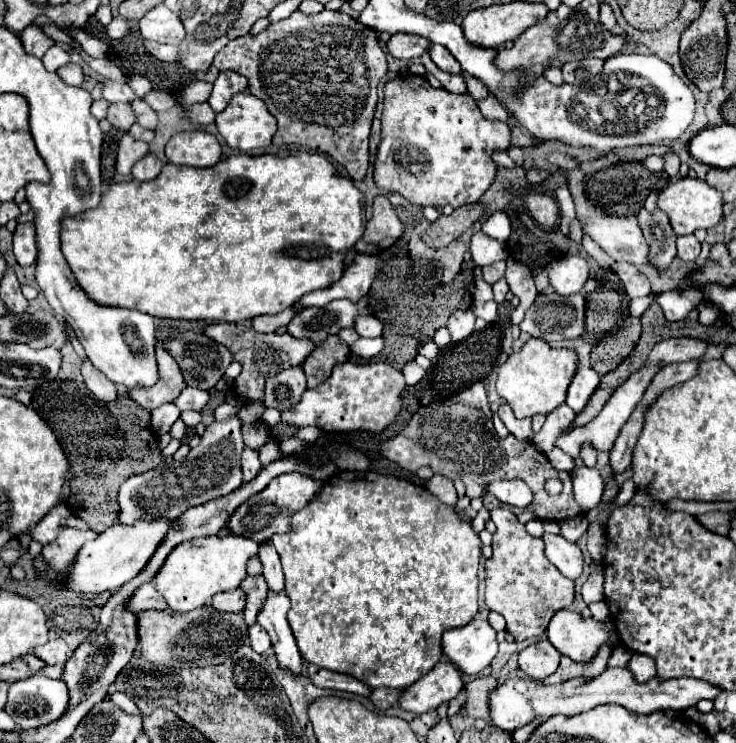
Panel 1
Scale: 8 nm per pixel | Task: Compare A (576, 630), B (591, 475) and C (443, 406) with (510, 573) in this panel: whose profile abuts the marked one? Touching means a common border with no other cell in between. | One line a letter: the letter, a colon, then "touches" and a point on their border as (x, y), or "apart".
A: touches (553, 615)
B: apart
C: touches (497, 506)

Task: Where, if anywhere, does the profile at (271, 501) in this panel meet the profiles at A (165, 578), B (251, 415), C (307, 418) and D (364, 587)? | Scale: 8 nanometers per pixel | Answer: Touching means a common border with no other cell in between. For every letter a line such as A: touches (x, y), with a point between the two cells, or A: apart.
A: touches (242, 536)
B: apart
C: apart
D: touches (295, 512)

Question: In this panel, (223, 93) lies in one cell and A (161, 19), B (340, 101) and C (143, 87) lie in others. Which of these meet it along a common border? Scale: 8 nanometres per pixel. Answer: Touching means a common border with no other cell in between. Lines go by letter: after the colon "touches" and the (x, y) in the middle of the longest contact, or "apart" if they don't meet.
A: apart
B: touches (240, 73)
C: apart

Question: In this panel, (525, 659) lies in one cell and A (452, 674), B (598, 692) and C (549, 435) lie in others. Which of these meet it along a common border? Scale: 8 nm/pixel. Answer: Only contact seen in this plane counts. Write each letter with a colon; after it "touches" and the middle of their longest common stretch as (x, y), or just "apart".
A: apart
B: touches (531, 678)
C: apart

